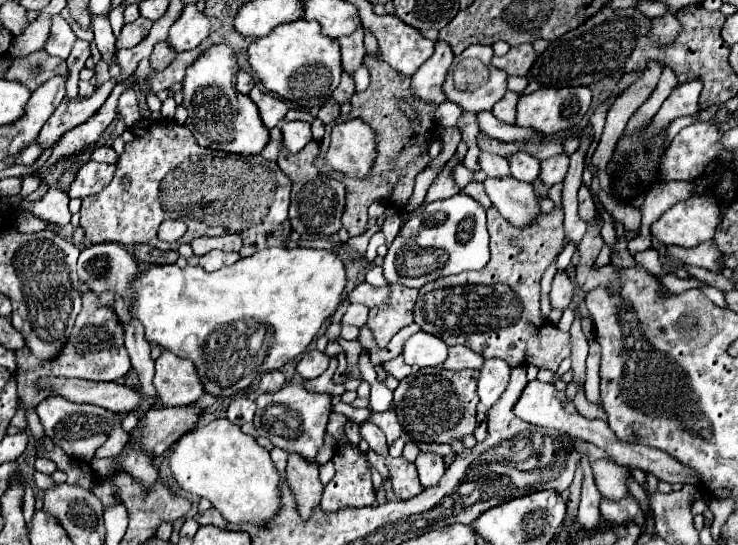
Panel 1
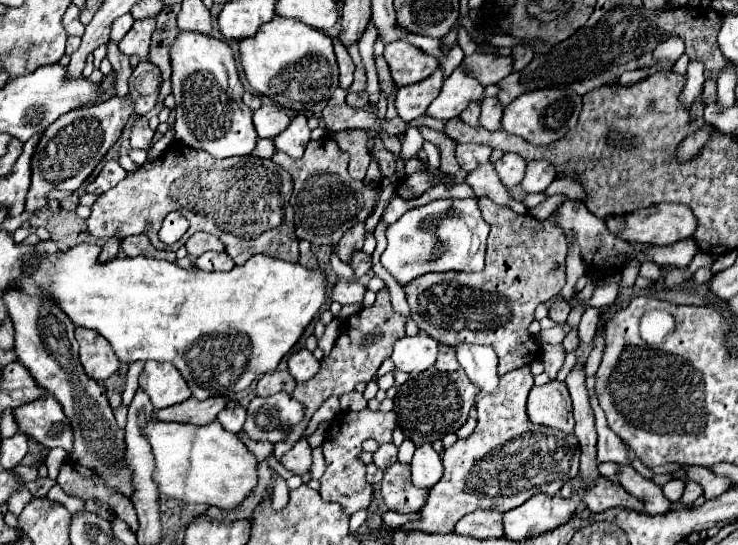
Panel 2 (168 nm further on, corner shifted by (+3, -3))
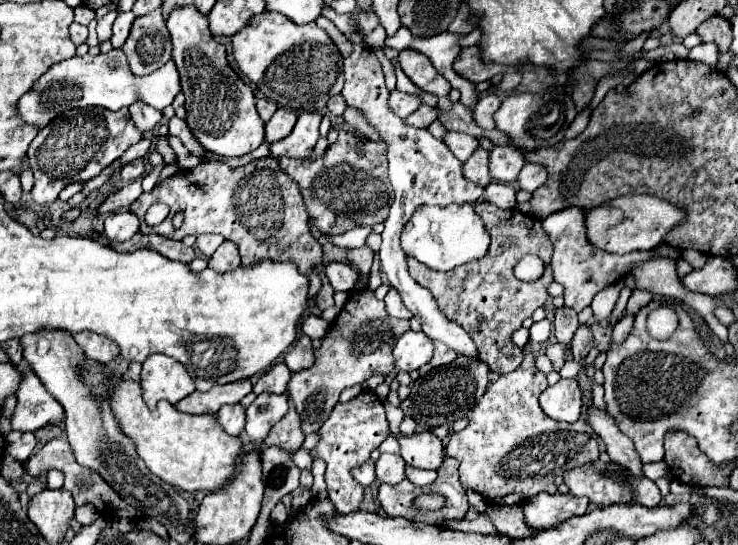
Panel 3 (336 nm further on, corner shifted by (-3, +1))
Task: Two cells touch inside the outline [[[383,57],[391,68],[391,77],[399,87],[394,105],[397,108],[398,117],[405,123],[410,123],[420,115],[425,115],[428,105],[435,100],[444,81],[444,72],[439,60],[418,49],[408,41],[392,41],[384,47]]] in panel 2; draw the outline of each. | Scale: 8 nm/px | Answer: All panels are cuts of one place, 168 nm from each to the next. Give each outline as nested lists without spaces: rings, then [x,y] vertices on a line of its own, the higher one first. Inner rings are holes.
[[[392,41],[384,47],[383,57],[391,68],[391,77],[400,88],[418,83],[435,72],[439,60],[408,41]]]
[[[438,66],[431,76],[418,83],[400,87],[394,99],[398,117],[403,122],[410,123],[420,115],[425,115],[428,105],[431,105],[439,94],[443,81],[443,69]]]

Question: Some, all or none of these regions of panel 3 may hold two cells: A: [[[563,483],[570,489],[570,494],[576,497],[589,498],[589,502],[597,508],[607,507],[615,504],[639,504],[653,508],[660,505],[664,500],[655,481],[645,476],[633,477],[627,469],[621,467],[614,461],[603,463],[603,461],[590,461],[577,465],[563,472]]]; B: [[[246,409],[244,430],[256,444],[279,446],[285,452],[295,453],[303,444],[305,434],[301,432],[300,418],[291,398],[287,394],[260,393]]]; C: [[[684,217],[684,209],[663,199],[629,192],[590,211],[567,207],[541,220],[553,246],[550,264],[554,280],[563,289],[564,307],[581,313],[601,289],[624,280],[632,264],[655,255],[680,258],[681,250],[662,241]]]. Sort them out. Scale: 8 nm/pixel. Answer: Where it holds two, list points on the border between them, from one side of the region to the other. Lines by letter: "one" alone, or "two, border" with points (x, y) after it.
A: one
B: two, border (288, 398), (287, 411), (269, 430), (268, 435), (263, 440), (264, 442)
C: two, border (584, 211), (586, 237), (607, 252), (624, 254), (632, 250), (649, 250), (661, 244)

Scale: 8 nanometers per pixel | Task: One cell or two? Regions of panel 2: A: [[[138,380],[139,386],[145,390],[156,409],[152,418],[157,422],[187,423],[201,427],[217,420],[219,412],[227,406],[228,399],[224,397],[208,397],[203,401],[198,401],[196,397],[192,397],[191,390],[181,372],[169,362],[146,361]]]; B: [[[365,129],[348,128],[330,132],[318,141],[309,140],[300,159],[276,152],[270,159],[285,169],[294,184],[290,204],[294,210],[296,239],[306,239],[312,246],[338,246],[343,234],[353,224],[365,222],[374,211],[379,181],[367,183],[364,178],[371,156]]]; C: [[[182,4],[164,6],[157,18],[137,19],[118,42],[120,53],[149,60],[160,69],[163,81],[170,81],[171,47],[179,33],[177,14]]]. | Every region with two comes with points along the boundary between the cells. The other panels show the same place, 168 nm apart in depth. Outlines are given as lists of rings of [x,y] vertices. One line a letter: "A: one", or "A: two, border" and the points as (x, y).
A: two, border (191, 396), (181, 402), (176, 402), (156, 410)
B: two, border (327, 136), (348, 156), (347, 172), (354, 179), (363, 180)
C: two, border (156, 18), (155, 28), (151, 33), (149, 41), (148, 59)

